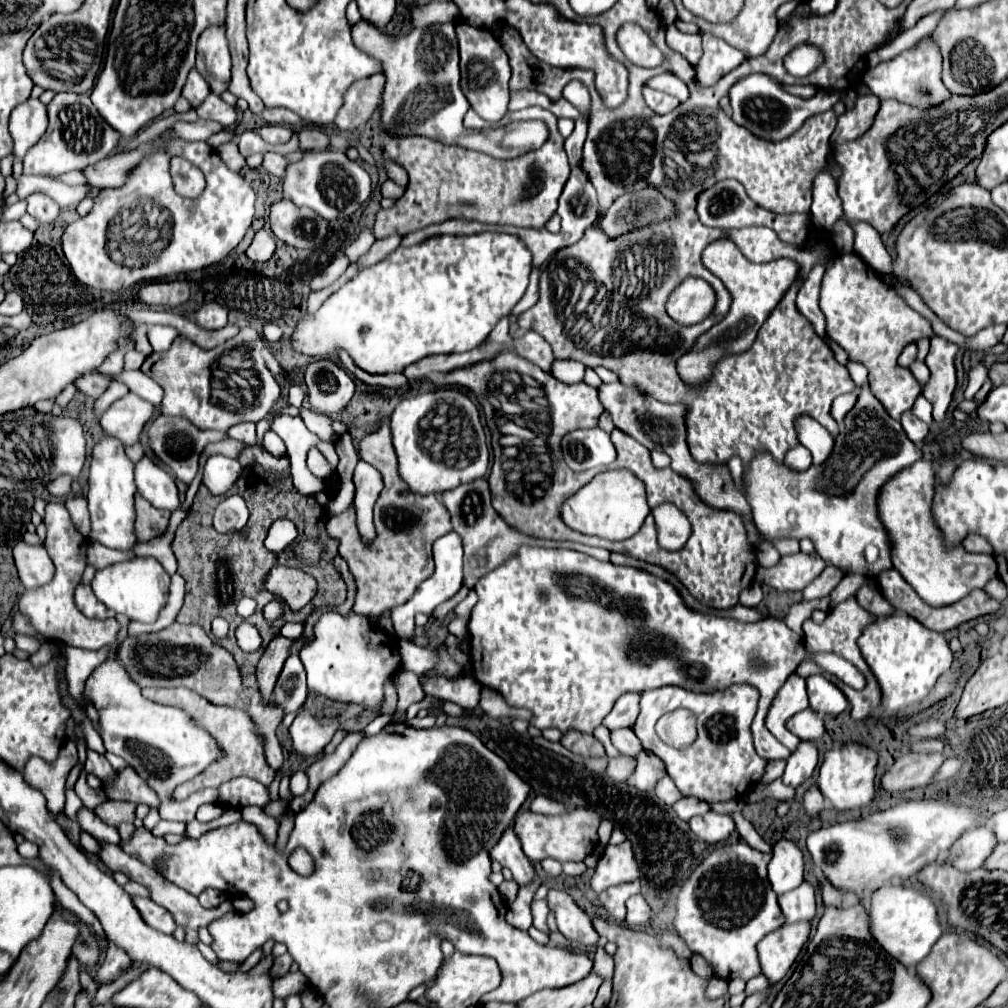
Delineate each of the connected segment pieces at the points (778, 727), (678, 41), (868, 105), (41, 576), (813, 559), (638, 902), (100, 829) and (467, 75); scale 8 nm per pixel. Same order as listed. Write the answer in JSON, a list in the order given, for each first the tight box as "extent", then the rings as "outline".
[{"extent":[766,717,800,751],"outline":[[[766,717],[766,727],[768,727],[768,731],[770,731],[782,745],[786,745],[790,751],[794,751],[796,745],[800,743],[800,739],[786,729],[784,723],[786,723],[788,719],[790,719],[790,717]]]},{"extent":[666,25,702,65],"outline":[[[674,25],[666,27],[666,43],[670,49],[678,51],[688,63],[696,65],[698,59],[702,57],[702,43],[700,43],[700,35],[686,35],[680,33]]]},{"extent":[838,85,880,141],"outline":[[[862,85],[858,89],[858,95],[864,97],[858,97],[852,111],[838,117],[838,137],[840,137],[838,141],[854,141],[862,133],[866,133],[866,129],[870,129],[870,125],[874,123],[874,117],[880,109],[880,99],[876,95],[866,93],[870,93],[870,89]]]},{"extent":[14,541,54,589],"outline":[[[20,541],[14,547],[14,563],[18,569],[18,577],[26,589],[44,585],[54,575],[54,565],[42,545],[28,545]]]},{"extent":[756,553,826,591],"outline":[[[796,553],[780,557],[780,563],[770,569],[760,567],[756,579],[778,591],[802,591],[824,571],[824,567],[826,561],[822,561],[818,553]]]},{"extent":[624,895,650,927],"outline":[[[642,895],[630,897],[626,901],[626,909],[628,909],[628,913],[626,913],[624,925],[628,925],[628,927],[642,927],[642,925],[648,923],[648,919],[650,919],[650,907],[644,901]]]},{"extent":[76,805,120,843],"outline":[[[82,805],[82,809],[78,809],[78,813],[76,813],[76,821],[78,821],[80,827],[82,827],[86,833],[90,833],[92,837],[104,839],[104,841],[110,841],[110,843],[120,843],[118,829],[102,823],[102,821],[94,815],[94,811],[86,809],[84,805]]]},{"extent":[456,23,510,123],"outline":[[[458,23],[456,33],[458,33],[458,43],[460,43],[460,75],[462,75],[460,87],[462,87],[462,93],[466,95],[470,107],[482,119],[486,119],[490,123],[498,123],[506,115],[508,101],[510,101],[508,55],[488,29],[472,27],[468,23]]]}]

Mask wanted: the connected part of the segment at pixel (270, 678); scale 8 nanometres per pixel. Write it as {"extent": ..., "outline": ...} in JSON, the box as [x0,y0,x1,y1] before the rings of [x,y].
{"extent":[256,637,294,701],"outline":[[[274,637],[264,649],[264,655],[260,657],[260,663],[256,667],[256,687],[262,693],[262,701],[272,701],[274,683],[282,671],[284,661],[292,653],[292,645],[294,641],[286,637]]]}

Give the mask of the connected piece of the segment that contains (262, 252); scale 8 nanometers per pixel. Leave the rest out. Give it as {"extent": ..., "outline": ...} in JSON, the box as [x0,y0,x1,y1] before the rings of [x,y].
{"extent":[246,229,276,263],"outline":[[[260,229],[254,235],[254,241],[250,243],[250,247],[246,249],[246,257],[250,261],[256,261],[256,263],[266,263],[274,255],[274,249],[276,249],[274,237],[268,231]]]}

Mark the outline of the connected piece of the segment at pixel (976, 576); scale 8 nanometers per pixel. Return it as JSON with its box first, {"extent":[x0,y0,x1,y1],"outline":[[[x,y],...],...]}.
{"extent":[878,461,996,607],"outline":[[[916,461],[886,481],[882,493],[878,493],[878,517],[892,543],[892,565],[910,581],[914,591],[932,607],[952,605],[972,589],[984,587],[996,577],[996,561],[992,555],[974,555],[964,547],[944,549],[942,533],[932,521],[930,505],[936,477],[930,461]]]}

